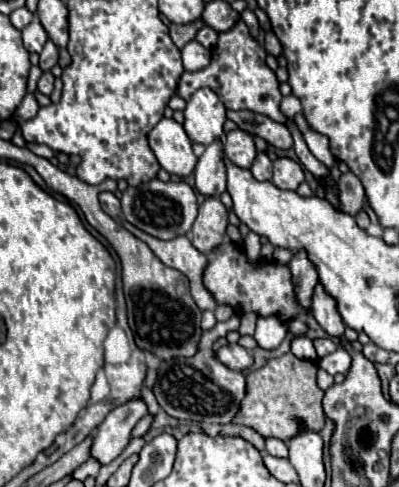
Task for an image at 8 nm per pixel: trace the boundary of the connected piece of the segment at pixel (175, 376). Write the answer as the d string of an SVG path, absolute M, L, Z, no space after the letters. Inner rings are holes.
M233 315L225 323L217 323L213 329L205 331L199 343L199 353L191 359L179 357L173 361L161 361L157 383L153 387L153 393L161 405L161 409L183 421L195 421L195 423L231 423L233 417L239 413L239 405L245 397L245 375L241 371L233 371L225 367L219 359L213 357L213 341L227 337L229 331L237 331L240 325L240 317Z

